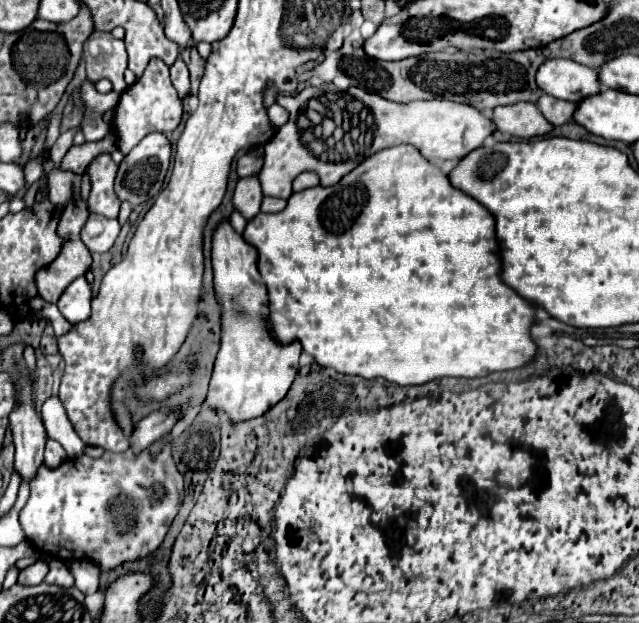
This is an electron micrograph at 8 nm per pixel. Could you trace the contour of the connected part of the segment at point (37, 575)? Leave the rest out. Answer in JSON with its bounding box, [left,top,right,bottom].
[18,560,48,586]

